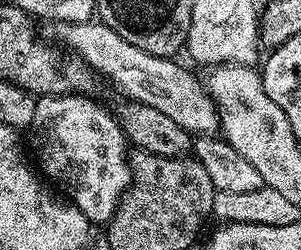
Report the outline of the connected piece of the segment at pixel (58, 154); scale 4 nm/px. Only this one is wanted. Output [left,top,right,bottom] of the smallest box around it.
[30,94,132,226]

